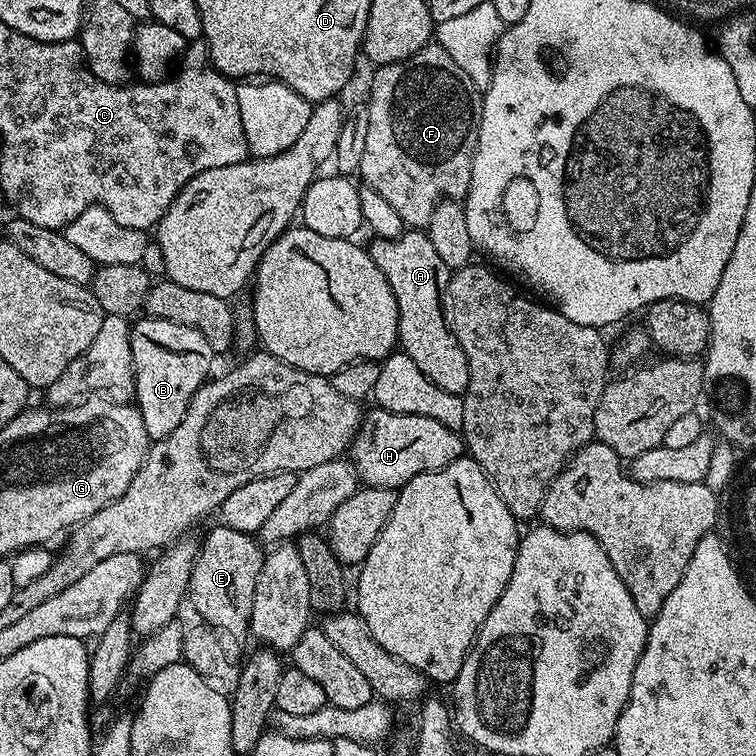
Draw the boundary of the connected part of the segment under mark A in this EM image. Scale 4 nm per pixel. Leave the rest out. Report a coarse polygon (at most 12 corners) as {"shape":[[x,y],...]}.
{"shape":[[427,234],[368,253],[398,302],[399,347],[455,396],[470,382],[444,315],[450,269]]}

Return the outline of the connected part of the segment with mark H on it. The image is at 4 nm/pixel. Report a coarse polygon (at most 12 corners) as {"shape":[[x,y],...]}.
{"shape":[[365,411],[350,459],[369,488],[404,487],[465,455],[434,418]]}

